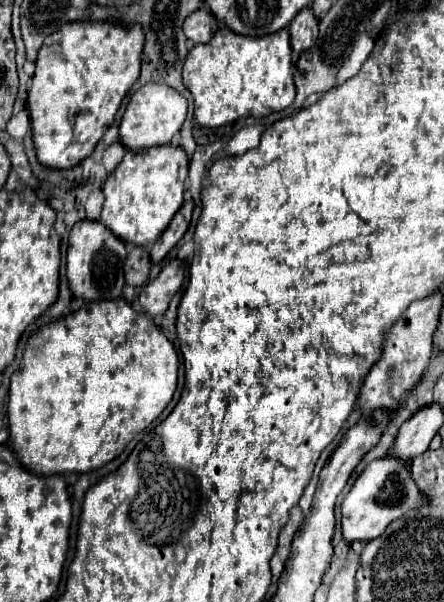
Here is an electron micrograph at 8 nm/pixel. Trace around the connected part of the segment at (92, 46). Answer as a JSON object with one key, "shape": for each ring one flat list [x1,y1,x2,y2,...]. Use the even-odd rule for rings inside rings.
{"shape":[[67,23,63,25,55,35,49,35,47,41,43,43,43,47,39,49,39,55,37,55,37,69,35,69,35,75,33,75,33,81,31,81,31,89,27,93,27,111,29,111,29,119,31,119,31,129,33,129,33,147,35,147,35,155,37,155,37,161,39,165,47,167,47,169,59,169,59,171,65,171,65,169,73,169,77,167,83,159,87,159,95,145,99,143,99,139,103,137,105,129,113,123,115,119,115,113,123,101,123,97,127,95,127,91,131,89,131,85,137,81,139,77,139,59,141,59,141,51,143,51,143,31,135,25,133,29,125,29,121,25,111,25,111,23]]}

